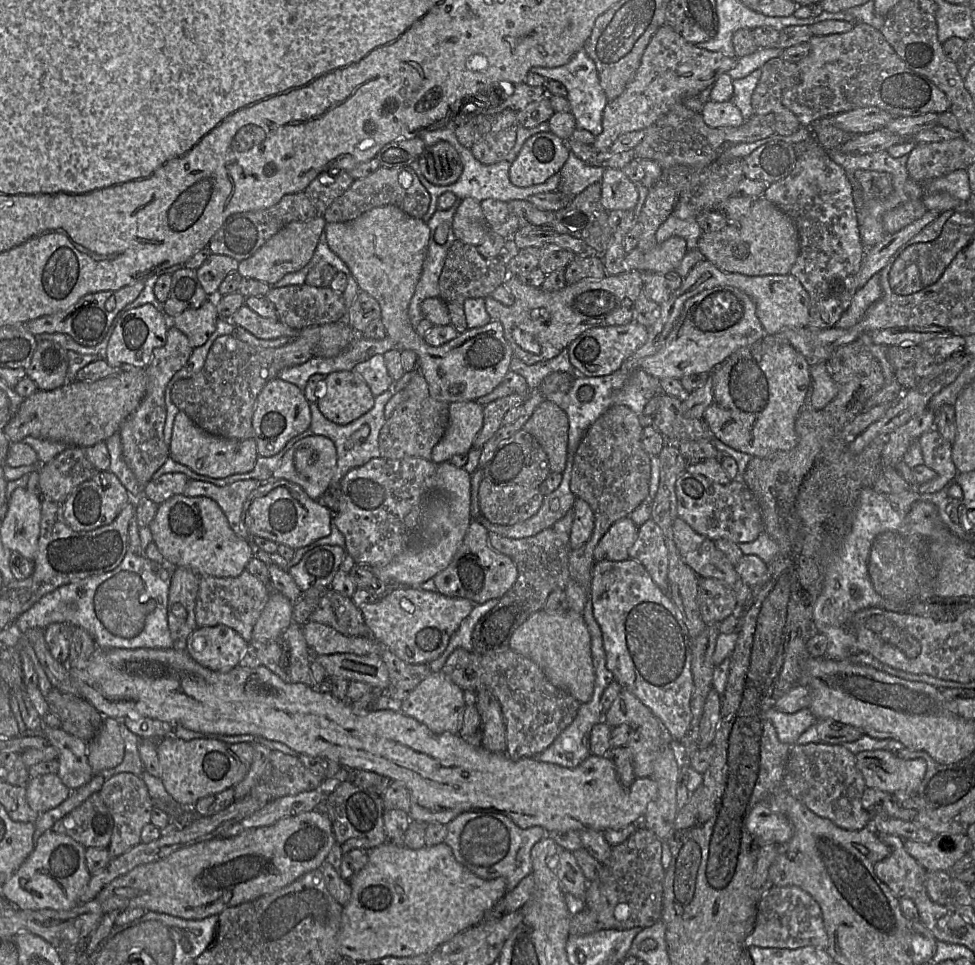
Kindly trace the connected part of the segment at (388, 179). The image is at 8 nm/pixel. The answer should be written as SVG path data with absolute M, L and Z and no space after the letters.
M411 167L383 168L365 178L356 179L351 186L323 213L327 223L348 222L380 206L395 205L414 218L423 218L428 211L431 197Z

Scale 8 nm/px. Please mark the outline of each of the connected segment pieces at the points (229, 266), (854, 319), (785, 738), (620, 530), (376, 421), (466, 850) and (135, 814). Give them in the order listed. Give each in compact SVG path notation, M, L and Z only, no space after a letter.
M211 253L196 273L204 291L210 297L216 298L224 278L229 273L237 271L238 266L239 261L230 256Z
M875 274L867 284L855 294L850 306L843 313L836 327L848 329L856 325L865 315L869 307L882 295L880 274Z
M771 708L766 716L773 724L779 740L789 746L796 744L800 735L811 725L817 723L809 708L803 708L794 713L784 713Z
M624 517L613 523L594 549L594 561L623 561L629 558L629 549L637 539L638 526L629 517Z
M392 386L382 394L375 396L374 406L367 413L356 419L355 421L339 425L328 420L319 410L317 403L310 403L311 425L310 429L315 435L322 435L331 439L337 451L336 471L331 481L331 486L339 486L344 476L353 468L361 467L373 458L380 457L379 451L379 434L380 430L386 422L384 409L387 402L394 395L396 390Z
M498 810L463 812L447 825L446 843L458 862L484 880L506 879L507 892L533 871L532 847L548 832L541 826L521 828Z
M118 773L104 780L99 794L114 821L111 840L107 847L113 858L140 843L141 830L150 823L154 801L151 800L141 776L133 775L133 773Z

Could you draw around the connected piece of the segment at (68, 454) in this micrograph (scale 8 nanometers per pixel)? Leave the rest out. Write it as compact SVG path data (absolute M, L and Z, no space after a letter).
M106 442L93 446L68 446L54 459L39 468L39 482L43 499L64 503L69 495L83 482L100 472L109 471L110 455Z

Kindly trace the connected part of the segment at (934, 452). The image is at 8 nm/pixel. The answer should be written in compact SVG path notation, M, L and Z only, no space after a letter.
M936 428L924 433L919 441L923 465L934 470L937 475L934 479L916 487L916 489L918 492L924 489L942 490L959 474L952 460L953 444L946 440Z

